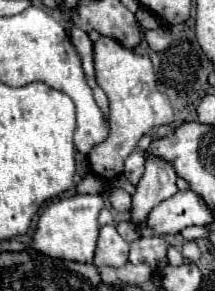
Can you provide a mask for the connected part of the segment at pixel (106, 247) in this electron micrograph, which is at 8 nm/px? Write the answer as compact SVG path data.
M101 226L97 248L95 248L95 266L123 266L127 262L129 244L117 234L115 226Z

